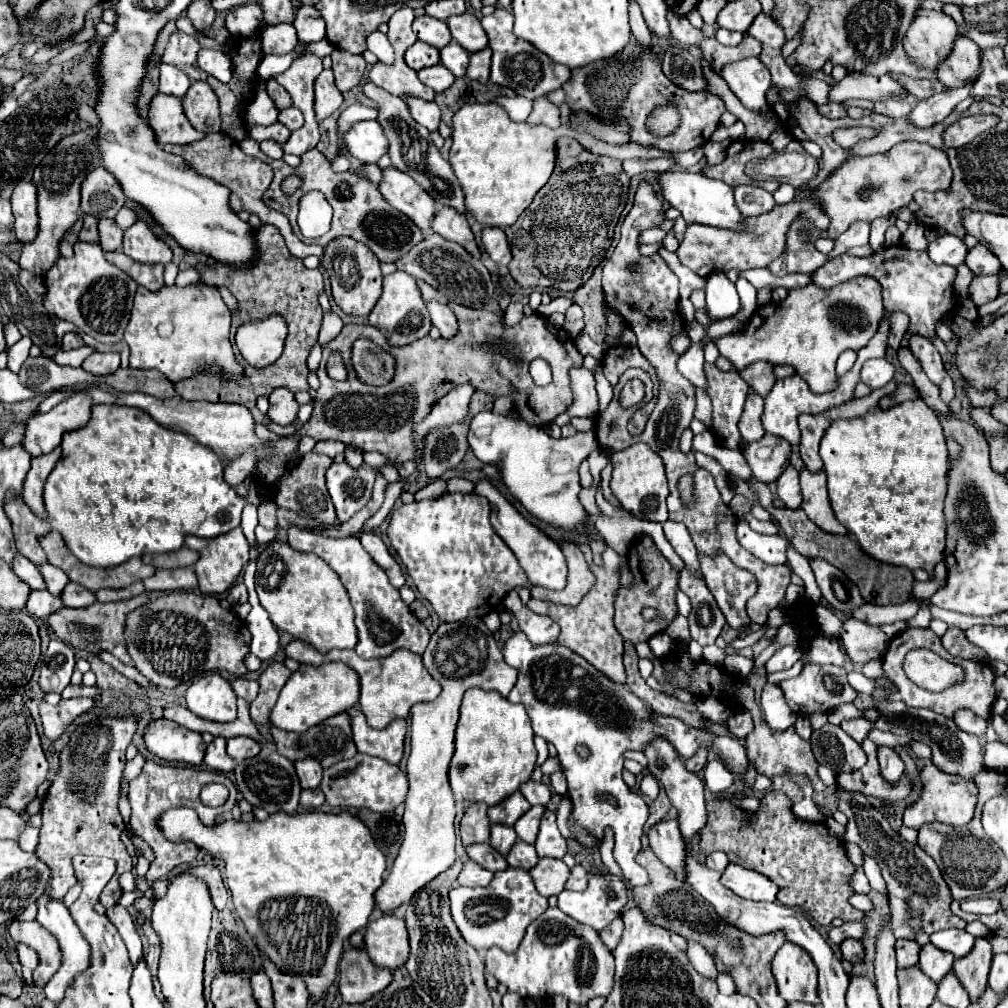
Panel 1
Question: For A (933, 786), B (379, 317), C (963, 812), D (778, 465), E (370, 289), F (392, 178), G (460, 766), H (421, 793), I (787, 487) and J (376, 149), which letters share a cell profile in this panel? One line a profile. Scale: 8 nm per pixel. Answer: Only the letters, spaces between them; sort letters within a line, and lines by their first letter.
A C
B
D
E
F
G
H
I
J

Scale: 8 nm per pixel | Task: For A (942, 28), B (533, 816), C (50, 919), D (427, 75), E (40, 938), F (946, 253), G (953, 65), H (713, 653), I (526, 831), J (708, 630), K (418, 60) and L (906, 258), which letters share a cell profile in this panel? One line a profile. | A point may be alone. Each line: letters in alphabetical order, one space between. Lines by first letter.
A
B I
C
D
E
F
G
H
J
K
L

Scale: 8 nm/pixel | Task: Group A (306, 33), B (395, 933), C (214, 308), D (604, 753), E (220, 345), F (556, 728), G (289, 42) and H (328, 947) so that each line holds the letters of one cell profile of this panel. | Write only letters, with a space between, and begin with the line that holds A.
A
B
C E
D F
G
H

